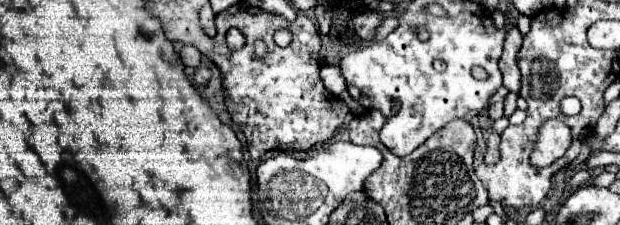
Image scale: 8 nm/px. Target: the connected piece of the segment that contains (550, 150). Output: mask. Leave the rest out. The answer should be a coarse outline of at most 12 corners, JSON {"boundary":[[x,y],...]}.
{"boundary":[[557,118],[539,126],[529,156],[535,168],[567,152],[571,128]]}

